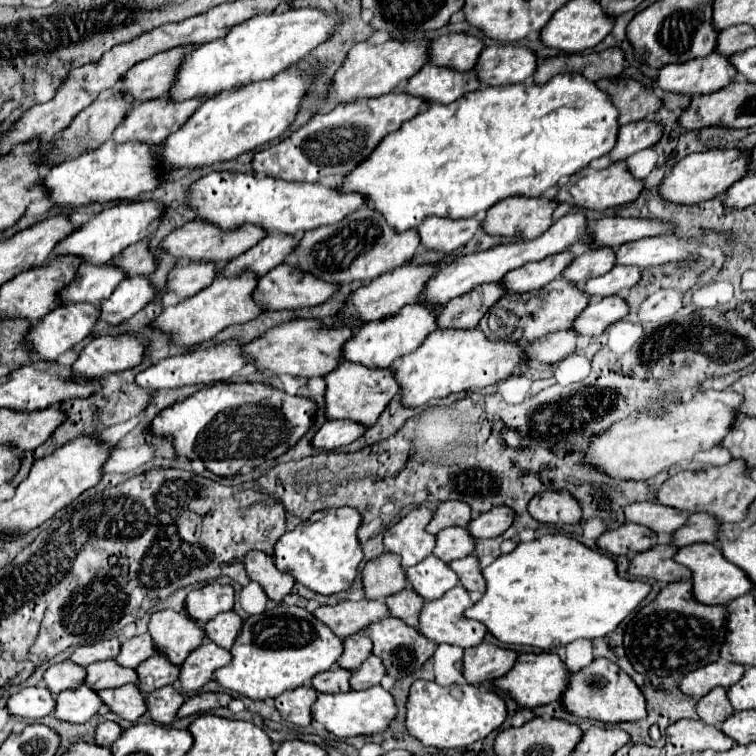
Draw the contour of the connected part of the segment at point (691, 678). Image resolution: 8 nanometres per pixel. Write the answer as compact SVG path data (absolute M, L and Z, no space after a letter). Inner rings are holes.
M718 660L714 664L708 664L704 668L698 668L690 674L686 674L680 682L680 688L682 688L682 692L686 692L694 698L702 698L704 694L708 694L716 686L730 688L732 684L736 684L742 678L744 670L746 668L742 664Z

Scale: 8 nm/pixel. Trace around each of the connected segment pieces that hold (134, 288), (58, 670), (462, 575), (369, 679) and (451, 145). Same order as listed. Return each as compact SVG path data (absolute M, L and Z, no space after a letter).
M124 278L110 298L102 300L98 320L106 322L108 326L120 326L136 312L140 312L152 300L152 296L154 290L148 278Z
M70 660L50 666L44 674L44 682L50 688L50 692L54 692L54 694L60 694L66 688L76 688L84 680L86 680L86 668L70 662Z
M474 554L450 562L450 568L458 574L460 582L470 590L470 596L472 596L474 600L482 598L482 594L486 592L486 580L484 580L484 576L482 576L480 562L478 562L478 558L476 558Z
M370 656L366 660L366 664L362 664L362 668L354 670L354 674L350 678L352 690L368 690L368 688L380 684L384 674L386 674L384 662L378 656Z
M554 76L554 80L536 86L536 84L514 84L514 86L502 86L502 88L478 88L466 96L462 96L460 100L444 106L444 104L430 104L428 110L416 114L412 120L404 122L396 132L390 132L382 144L378 144L374 148L374 152L364 158L354 170L350 170L342 184L338 186L338 192L356 192L360 196L364 196L366 204L378 212L388 226L394 232L406 232L416 228L418 224L422 224L422 220L426 220L428 216L440 216L440 218L450 218L450 220L460 220L460 218L472 218L472 216L480 216L484 214L490 206L494 206L496 202L510 198L510 196L540 196L544 190L556 186L558 182L566 180L568 176L576 174L578 170L586 168L592 160L608 154L616 142L616 134L618 134L618 112L616 108L610 104L610 98L598 90L592 82L582 80L580 76Z

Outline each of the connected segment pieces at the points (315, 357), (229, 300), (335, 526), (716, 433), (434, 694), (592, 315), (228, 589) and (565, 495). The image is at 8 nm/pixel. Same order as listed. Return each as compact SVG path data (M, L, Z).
M294 320L290 324L280 324L278 328L266 332L258 340L242 346L242 356L256 366L260 372L270 374L290 374L290 376L324 376L338 366L338 348L352 336L350 328L328 328L318 320Z
M246 272L234 280L216 276L208 288L200 290L198 294L186 298L184 302L176 304L176 306L164 308L162 314L154 318L152 326L158 328L160 332L168 334L170 344L176 344L182 348L196 346L200 342L214 338L218 332L222 332L224 328L228 328L232 324L242 324L242 322L248 322L254 316L258 316L262 310L252 302L254 288L256 288L256 276L250 276L250 272Z
M332 508L314 512L308 522L286 532L276 542L276 566L288 572L296 582L318 594L340 594L346 592L364 558L362 544L358 540L358 528L362 526L362 514L356 508Z
M704 390L698 392L690 402L670 404L666 416L656 416L648 412L634 412L634 416L612 424L604 434L598 434L588 452L586 462L598 470L622 480L646 480L670 466L692 460L694 454L718 446L730 432L736 414L740 412L744 396L738 392L718 392Z
M416 680L408 696L406 728L424 746L436 748L462 748L486 738L492 730L498 730L508 718L506 702L496 692L480 692L476 686L460 686L460 696L452 694L454 686L440 686L428 680Z
M608 296L598 302L590 302L586 310L572 322L572 330L578 336L600 336L610 324L622 320L628 314L628 306L622 296Z
M206 584L204 588L192 590L186 598L186 612L190 618L206 624L220 612L234 608L234 588L230 584Z
M568 490L540 492L530 500L528 512L534 520L544 524L578 524L582 520L580 502Z

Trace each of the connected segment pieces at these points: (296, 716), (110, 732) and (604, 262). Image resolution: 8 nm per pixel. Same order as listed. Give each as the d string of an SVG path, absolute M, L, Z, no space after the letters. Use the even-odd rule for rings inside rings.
M312 686L296 688L294 692L284 692L276 698L276 708L284 720L296 726L310 726L312 724L312 706L318 698L318 692Z
M106 720L106 722L98 724L98 728L96 728L96 744L112 746L122 736L122 732L124 732L124 728L118 722Z
M602 248L602 252L584 252L576 256L570 262L570 266L562 272L562 276L572 284L582 286L586 280L610 272L612 266L614 266L614 250Z

